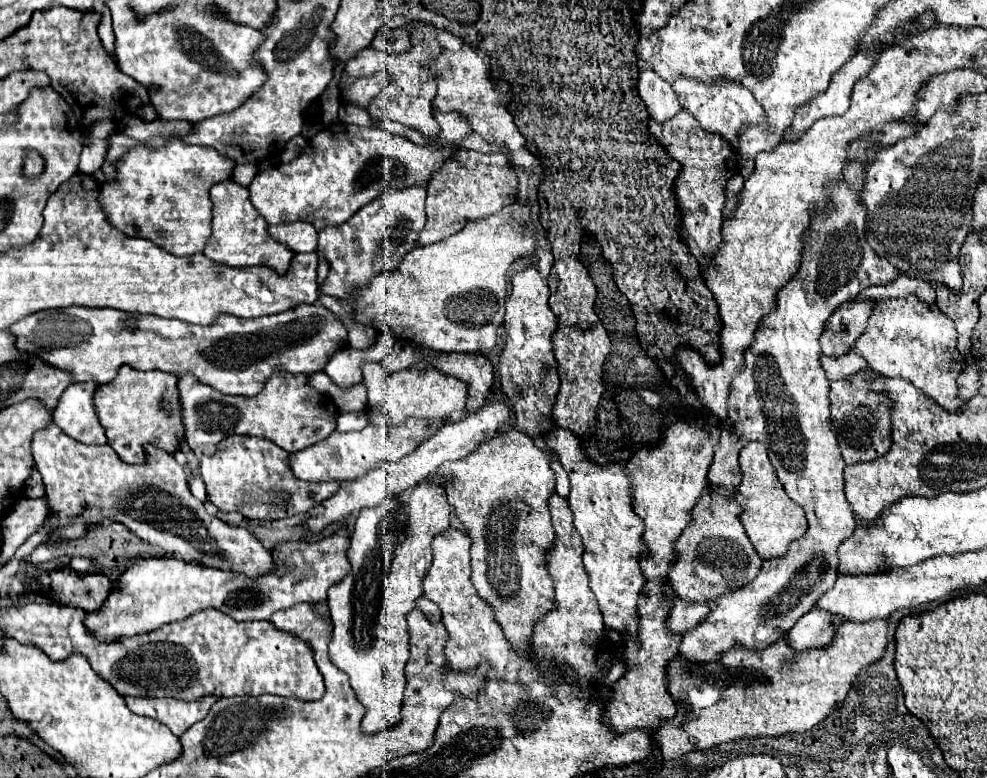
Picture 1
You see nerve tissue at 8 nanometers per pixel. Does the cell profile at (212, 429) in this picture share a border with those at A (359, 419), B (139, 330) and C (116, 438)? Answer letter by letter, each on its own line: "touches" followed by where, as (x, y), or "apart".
A: touches (336, 421)
B: touches (241, 394)
C: touches (181, 408)

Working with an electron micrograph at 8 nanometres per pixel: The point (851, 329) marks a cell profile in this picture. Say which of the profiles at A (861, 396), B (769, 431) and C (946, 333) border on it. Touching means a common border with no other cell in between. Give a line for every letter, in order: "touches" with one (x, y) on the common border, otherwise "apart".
A: apart
B: touches (828, 319)
C: touches (866, 321)

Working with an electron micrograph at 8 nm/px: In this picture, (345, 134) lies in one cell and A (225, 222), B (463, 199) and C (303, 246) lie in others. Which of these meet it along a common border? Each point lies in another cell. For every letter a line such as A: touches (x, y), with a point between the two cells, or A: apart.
A: touches (254, 206)
B: touches (442, 164)
C: touches (294, 223)

